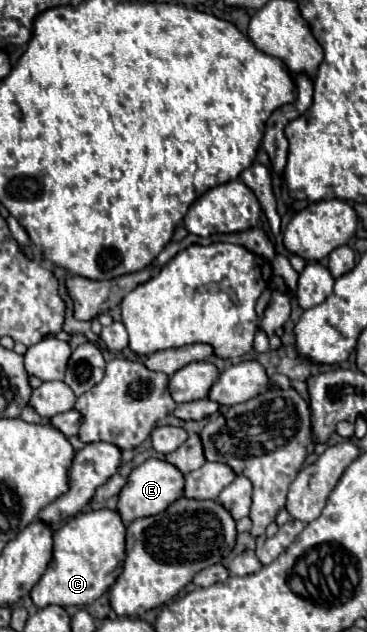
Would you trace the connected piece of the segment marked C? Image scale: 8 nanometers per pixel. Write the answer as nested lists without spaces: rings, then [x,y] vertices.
[[[98,509],[76,515],[54,535],[52,561],[42,579],[32,589],[32,601],[38,609],[48,605],[90,605],[104,595],[120,575],[124,563],[124,525],[120,515],[110,509]]]

